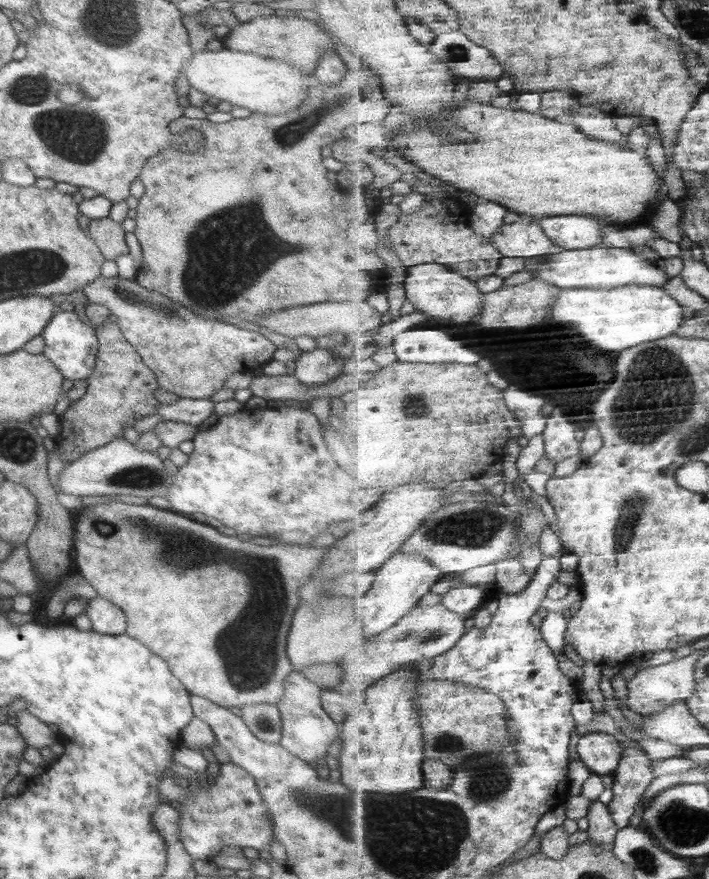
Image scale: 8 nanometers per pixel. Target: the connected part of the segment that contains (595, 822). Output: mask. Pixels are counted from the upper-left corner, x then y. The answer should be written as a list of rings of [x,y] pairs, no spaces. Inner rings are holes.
[[[598,799],[590,806],[587,818],[590,820],[589,840],[603,849],[614,850],[616,837],[621,828],[616,824],[610,807]]]

